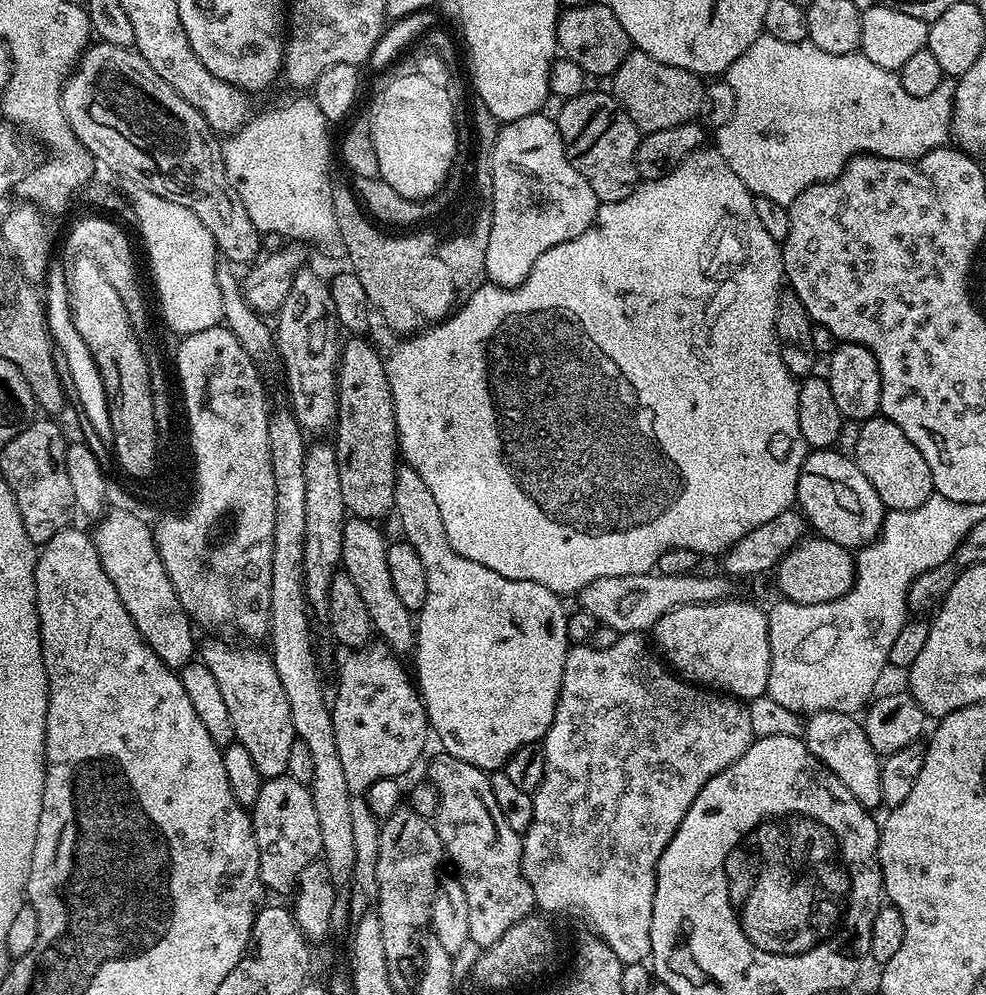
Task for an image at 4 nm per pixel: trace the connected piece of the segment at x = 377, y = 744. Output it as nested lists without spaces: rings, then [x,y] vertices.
[[[369,642],[363,648],[357,648],[349,651],[348,656],[340,664],[340,673],[336,676],[336,697],[331,697],[330,707],[332,709],[332,721],[334,722],[334,742],[338,742],[338,758],[342,758],[342,771],[346,774],[346,786],[350,790],[352,797],[350,798],[350,819],[354,830],[354,854],[356,861],[354,862],[354,870],[352,871],[352,884],[355,887],[375,889],[376,886],[376,863],[378,862],[378,838],[380,837],[381,821],[368,809],[368,802],[364,795],[368,792],[370,786],[379,780],[394,780],[403,777],[403,772],[408,772],[416,764],[416,759],[424,752],[424,743],[427,742],[428,736],[430,740],[430,729],[428,726],[428,715],[424,712],[424,702],[420,698],[417,685],[414,683],[413,677],[404,669],[405,661],[396,653],[391,652],[388,645],[383,642]]]

